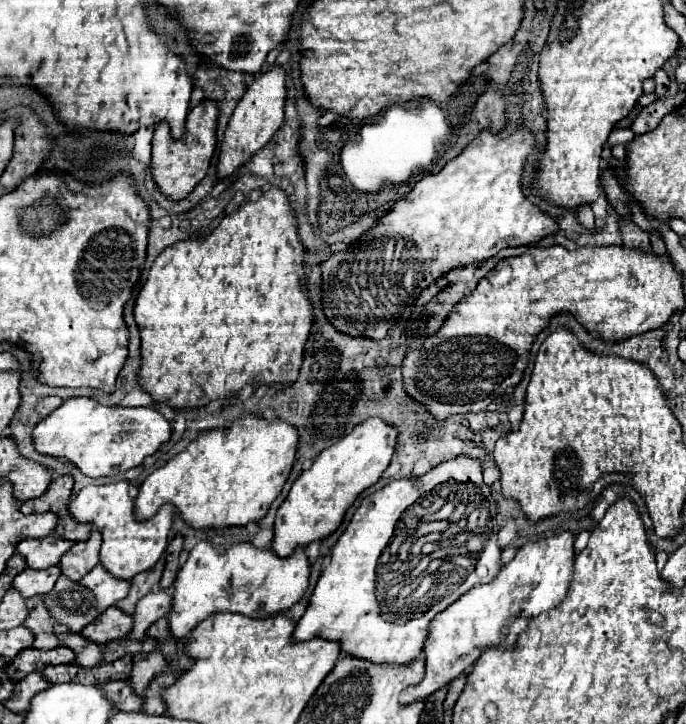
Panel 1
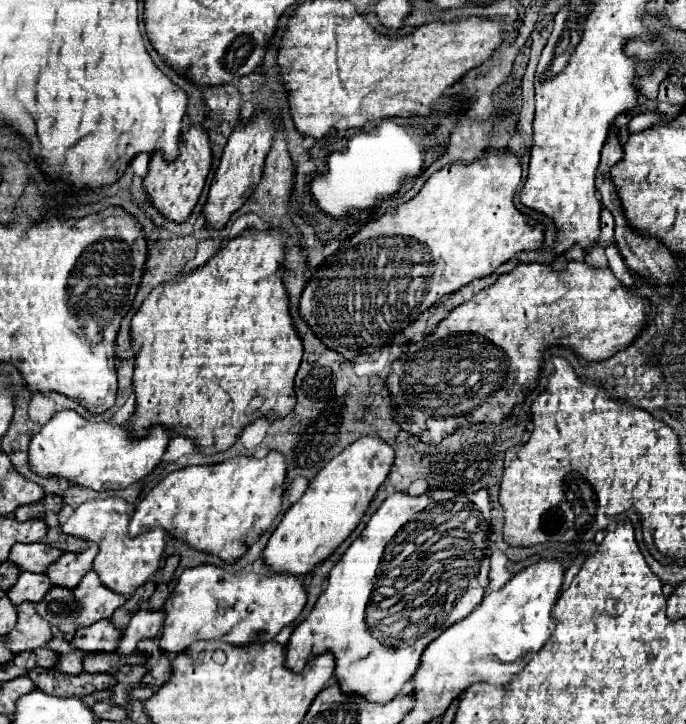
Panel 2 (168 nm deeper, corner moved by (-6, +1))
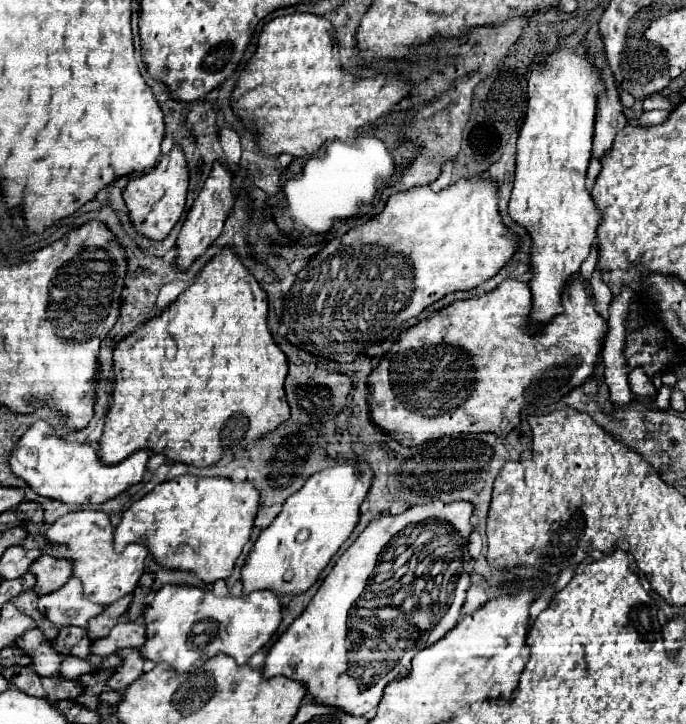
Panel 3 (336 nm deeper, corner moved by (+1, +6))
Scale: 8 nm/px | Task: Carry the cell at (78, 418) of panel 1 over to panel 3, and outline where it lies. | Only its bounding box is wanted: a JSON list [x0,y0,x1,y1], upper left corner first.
[9,421,147,505]

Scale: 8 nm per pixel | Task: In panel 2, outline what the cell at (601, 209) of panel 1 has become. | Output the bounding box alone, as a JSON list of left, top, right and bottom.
[606,242,634,286]

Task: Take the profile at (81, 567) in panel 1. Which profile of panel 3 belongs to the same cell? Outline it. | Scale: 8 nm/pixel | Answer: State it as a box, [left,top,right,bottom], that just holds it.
[29,555,73,595]

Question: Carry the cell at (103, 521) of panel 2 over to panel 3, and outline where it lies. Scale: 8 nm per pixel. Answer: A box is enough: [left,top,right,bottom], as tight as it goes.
[45,511,147,607]

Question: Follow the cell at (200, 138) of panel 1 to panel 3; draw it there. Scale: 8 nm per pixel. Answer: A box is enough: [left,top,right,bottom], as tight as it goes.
[123,145,189,241]

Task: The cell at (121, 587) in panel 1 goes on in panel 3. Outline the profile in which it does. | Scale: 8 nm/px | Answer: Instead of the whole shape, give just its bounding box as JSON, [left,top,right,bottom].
[37,577,103,627]

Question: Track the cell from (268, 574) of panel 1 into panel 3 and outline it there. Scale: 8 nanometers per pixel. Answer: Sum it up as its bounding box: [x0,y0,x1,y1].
[141,585,281,675]

